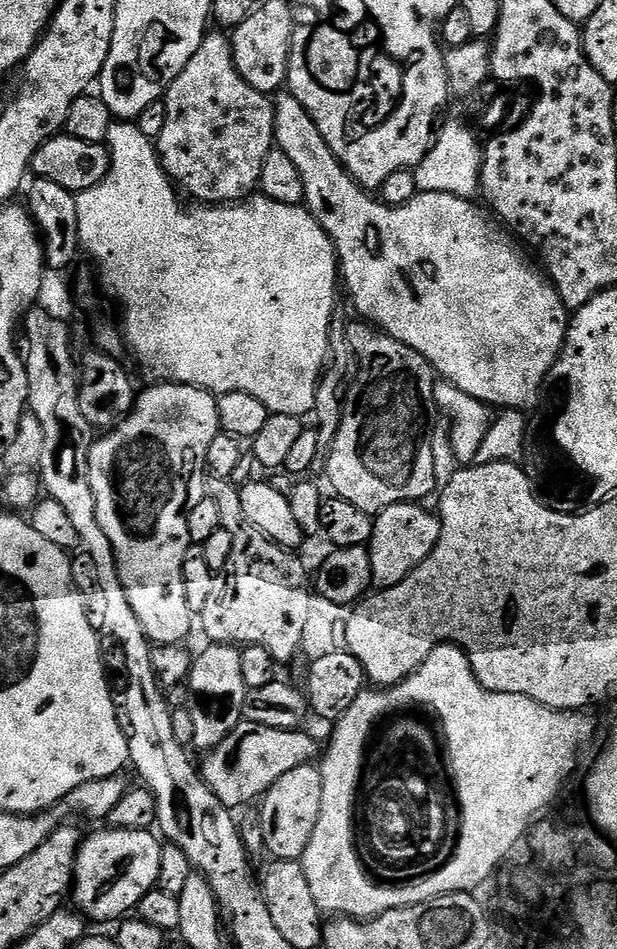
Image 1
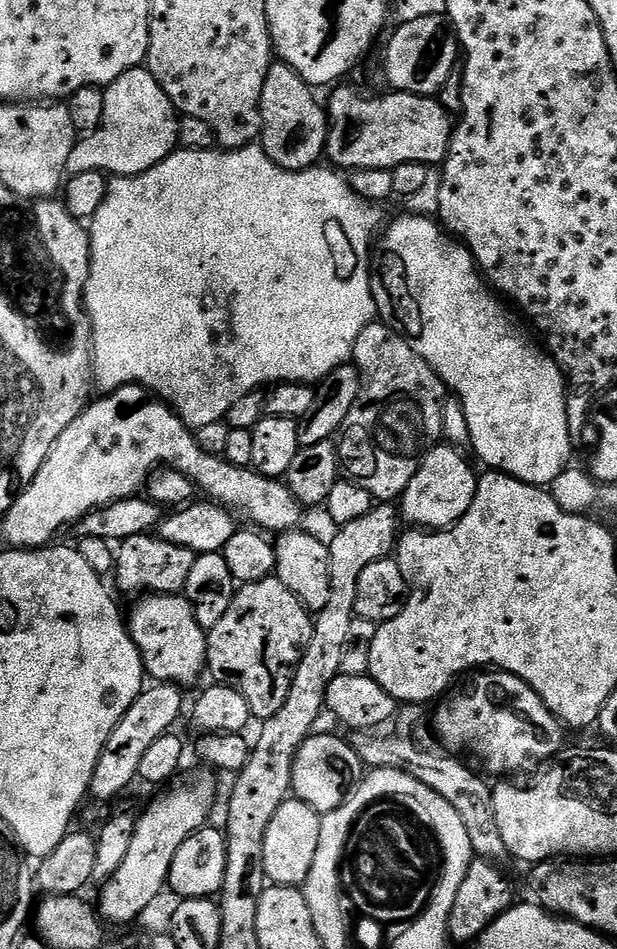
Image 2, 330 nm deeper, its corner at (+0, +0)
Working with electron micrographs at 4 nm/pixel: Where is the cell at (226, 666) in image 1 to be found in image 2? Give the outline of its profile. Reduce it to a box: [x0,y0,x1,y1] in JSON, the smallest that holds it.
[98,772,216,925]

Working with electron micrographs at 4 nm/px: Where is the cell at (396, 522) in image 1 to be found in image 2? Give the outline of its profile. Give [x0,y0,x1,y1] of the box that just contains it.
[398,442,478,530]

